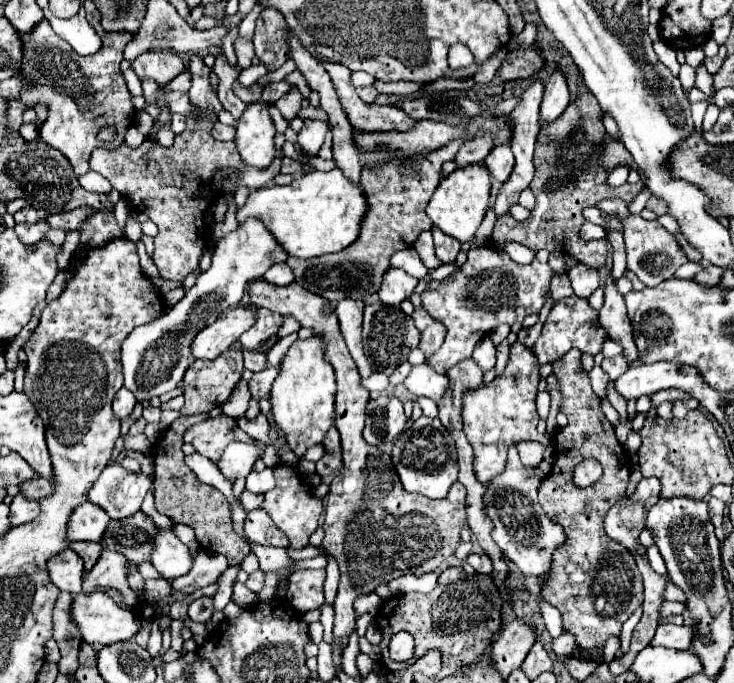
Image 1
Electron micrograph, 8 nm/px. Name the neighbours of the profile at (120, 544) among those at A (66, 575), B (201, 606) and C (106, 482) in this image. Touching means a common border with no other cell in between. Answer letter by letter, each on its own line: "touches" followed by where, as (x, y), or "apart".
A: apart
B: apart
C: touches (126, 517)

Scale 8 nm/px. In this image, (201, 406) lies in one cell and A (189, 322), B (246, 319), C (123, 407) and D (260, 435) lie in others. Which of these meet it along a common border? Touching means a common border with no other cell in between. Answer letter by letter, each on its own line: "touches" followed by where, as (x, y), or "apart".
A: touches (185, 371)
B: touches (214, 358)
C: apart
D: apart

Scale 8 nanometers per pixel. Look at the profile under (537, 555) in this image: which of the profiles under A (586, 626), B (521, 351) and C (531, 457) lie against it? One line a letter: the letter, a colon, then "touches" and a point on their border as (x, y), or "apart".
A: touches (549, 520)
B: touches (504, 466)
C: touches (519, 457)

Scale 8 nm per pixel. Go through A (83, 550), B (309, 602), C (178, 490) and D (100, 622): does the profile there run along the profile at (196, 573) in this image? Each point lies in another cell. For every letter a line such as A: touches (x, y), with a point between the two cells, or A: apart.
A: apart
B: apart
C: touches (216, 553)
D: apart

